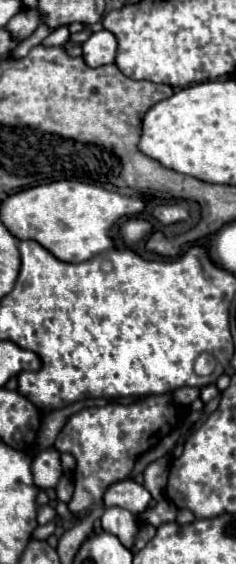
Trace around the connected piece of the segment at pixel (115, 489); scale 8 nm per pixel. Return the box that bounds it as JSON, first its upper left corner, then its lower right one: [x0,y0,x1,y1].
[103,479,151,513]

